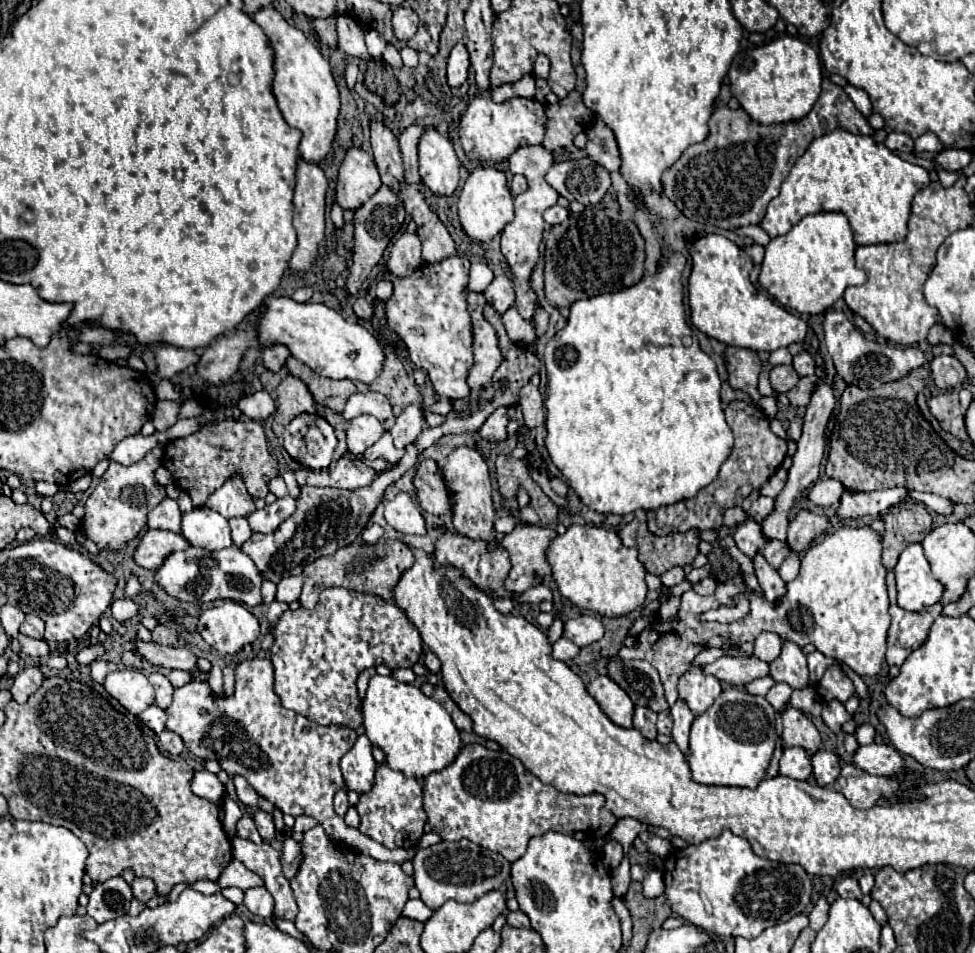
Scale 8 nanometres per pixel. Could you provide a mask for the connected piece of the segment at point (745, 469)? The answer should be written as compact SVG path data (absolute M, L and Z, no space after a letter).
M734 400L728 404L728 408L724 412L726 412L726 422L734 432L734 448L732 448L732 454L728 456L728 460L722 464L718 478L710 486L700 490L694 498L690 498L688 508L686 508L686 502L680 500L670 506L648 510L646 522L648 522L648 530L652 534L668 536L672 532L686 532L692 528L696 528L696 530L720 528L724 512L728 508L736 506L736 500L746 498L752 490L758 490L762 484L766 484L766 480L782 464L782 460L786 456L786 440L778 438L770 430L770 422L768 422L766 414L756 404Z

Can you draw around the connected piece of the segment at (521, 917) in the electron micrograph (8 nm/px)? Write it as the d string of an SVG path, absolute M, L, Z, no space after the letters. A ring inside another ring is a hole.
M516 910L516 912L508 912L508 914L506 914L506 920L508 920L508 924L514 926L514 928L530 928L530 920L528 920L528 916L526 916L524 912L520 912L520 910Z

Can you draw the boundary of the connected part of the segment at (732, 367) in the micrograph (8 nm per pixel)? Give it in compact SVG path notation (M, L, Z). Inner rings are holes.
M726 348L728 356L728 374L730 374L730 384L732 388L738 388L750 397L754 403L757 403L762 396L756 396L758 393L758 376L761 372L762 361L754 350L744 350L744 348Z

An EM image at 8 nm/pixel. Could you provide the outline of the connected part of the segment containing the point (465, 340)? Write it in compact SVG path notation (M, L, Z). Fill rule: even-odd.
M450 256L436 264L424 264L406 278L384 272L384 280L392 282L392 298L386 300L388 326L404 340L410 360L424 370L434 386L434 392L448 400L460 400L470 394L468 374L472 360L472 318L468 312L468 274L470 260Z

